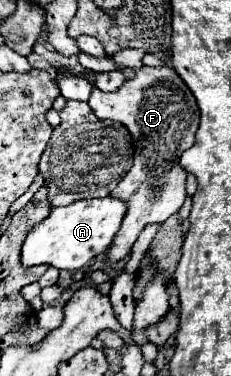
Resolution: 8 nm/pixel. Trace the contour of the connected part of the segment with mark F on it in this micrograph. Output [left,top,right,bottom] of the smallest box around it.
[88,66,200,264]

